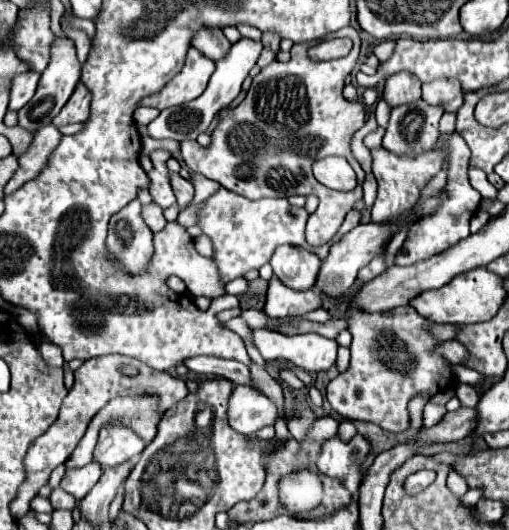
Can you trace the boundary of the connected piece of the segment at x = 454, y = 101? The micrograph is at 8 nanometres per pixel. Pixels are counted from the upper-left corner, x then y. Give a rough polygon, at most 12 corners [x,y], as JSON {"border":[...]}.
{"border":[[457,80],[423,84],[423,100],[457,114],[463,90]]}

